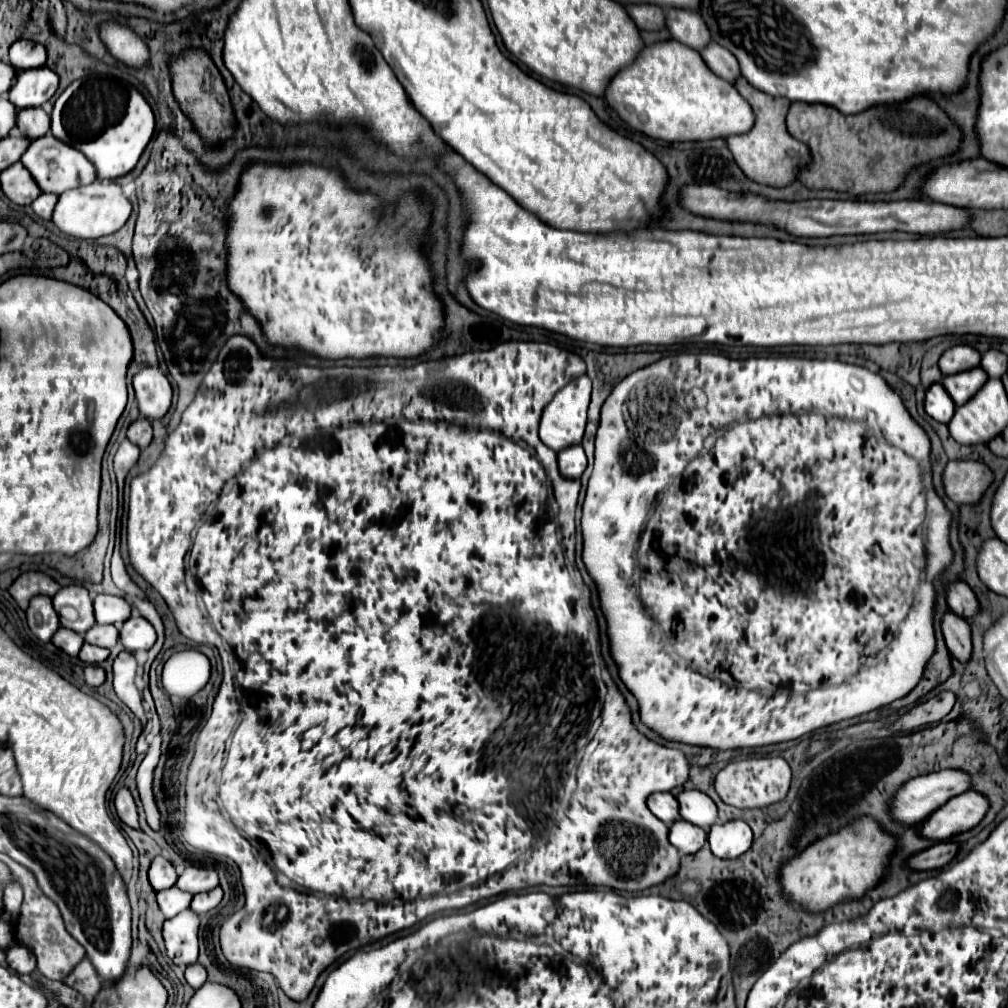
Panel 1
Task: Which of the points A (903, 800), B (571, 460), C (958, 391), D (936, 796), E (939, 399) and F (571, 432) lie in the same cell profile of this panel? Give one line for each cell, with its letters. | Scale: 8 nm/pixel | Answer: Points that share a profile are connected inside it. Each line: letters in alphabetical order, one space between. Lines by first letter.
A D
B
C
E
F

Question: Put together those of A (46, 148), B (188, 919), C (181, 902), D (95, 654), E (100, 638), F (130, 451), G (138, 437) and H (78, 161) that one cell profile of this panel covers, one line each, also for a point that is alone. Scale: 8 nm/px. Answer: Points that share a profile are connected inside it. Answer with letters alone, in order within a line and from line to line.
A H
B
C
D
E
F
G

